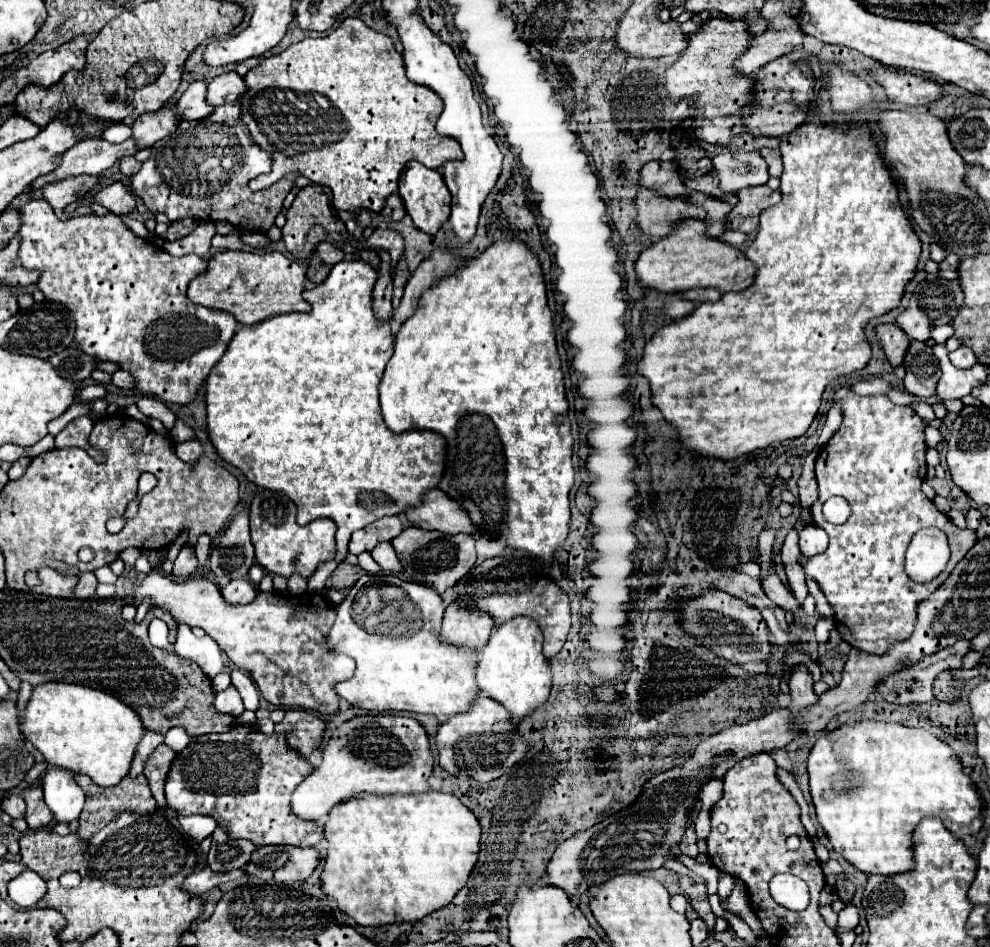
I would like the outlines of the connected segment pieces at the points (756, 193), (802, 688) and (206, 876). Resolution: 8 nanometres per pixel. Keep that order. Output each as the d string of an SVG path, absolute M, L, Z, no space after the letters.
M753 186L737 192L737 206L727 218L729 230L741 230L751 234L759 226L759 214L781 200L781 192L769 186Z
M799 664L791 670L791 678L789 678L789 690L791 690L791 698L793 698L793 704L791 704L791 712L797 714L799 710L811 706L817 702L817 694L813 692L813 678L811 678L811 672L805 664Z
M203 868L191 876L187 876L185 880L185 890L199 896L199 894L205 894L209 892L211 888L223 884L223 882L229 882L229 880L235 880L235 876L231 876L231 872L213 872L209 868Z

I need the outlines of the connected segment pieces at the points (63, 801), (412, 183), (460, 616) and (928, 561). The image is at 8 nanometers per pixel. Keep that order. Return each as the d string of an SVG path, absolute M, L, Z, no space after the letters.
M49 768L43 778L45 802L55 814L55 822L73 822L79 818L85 792L75 782L75 774L63 768Z
M409 162L407 170L403 172L399 180L399 196L403 198L407 214L413 218L413 224L427 232L427 234L437 234L437 230L447 222L451 214L451 194L437 170L429 170L419 162Z
M453 602L445 610L441 640L453 642L457 646L467 646L471 650L483 650L493 626L495 622L489 614L463 608L457 602Z
M923 528L913 536L907 548L905 570L913 580L929 582L945 570L947 560L949 544L945 532L939 528Z

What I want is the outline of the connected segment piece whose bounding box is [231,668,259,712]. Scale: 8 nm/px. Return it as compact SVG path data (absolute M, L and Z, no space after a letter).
M233 668L231 678L233 678L233 686L239 690L239 694L241 694L243 702L245 702L245 710L257 712L257 708L259 708L259 692L257 692L253 680L251 680L249 676L245 676L245 674L243 674L241 670L237 670L237 668Z

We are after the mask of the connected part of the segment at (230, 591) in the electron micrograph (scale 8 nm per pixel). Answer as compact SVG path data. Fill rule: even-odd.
M231 580L227 586L221 588L221 592L223 592L223 598L233 604L249 604L257 596L255 584L249 580Z

